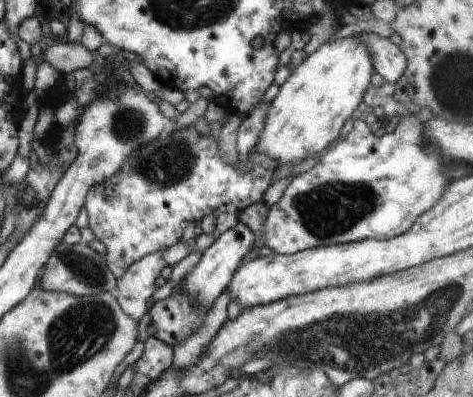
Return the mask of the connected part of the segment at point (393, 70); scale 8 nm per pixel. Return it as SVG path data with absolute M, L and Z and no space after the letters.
M373 33L364 36L365 41L368 40L367 46L371 52L375 72L382 76L387 84L395 85L402 78L407 64L399 46L392 44L389 38L381 38Z

